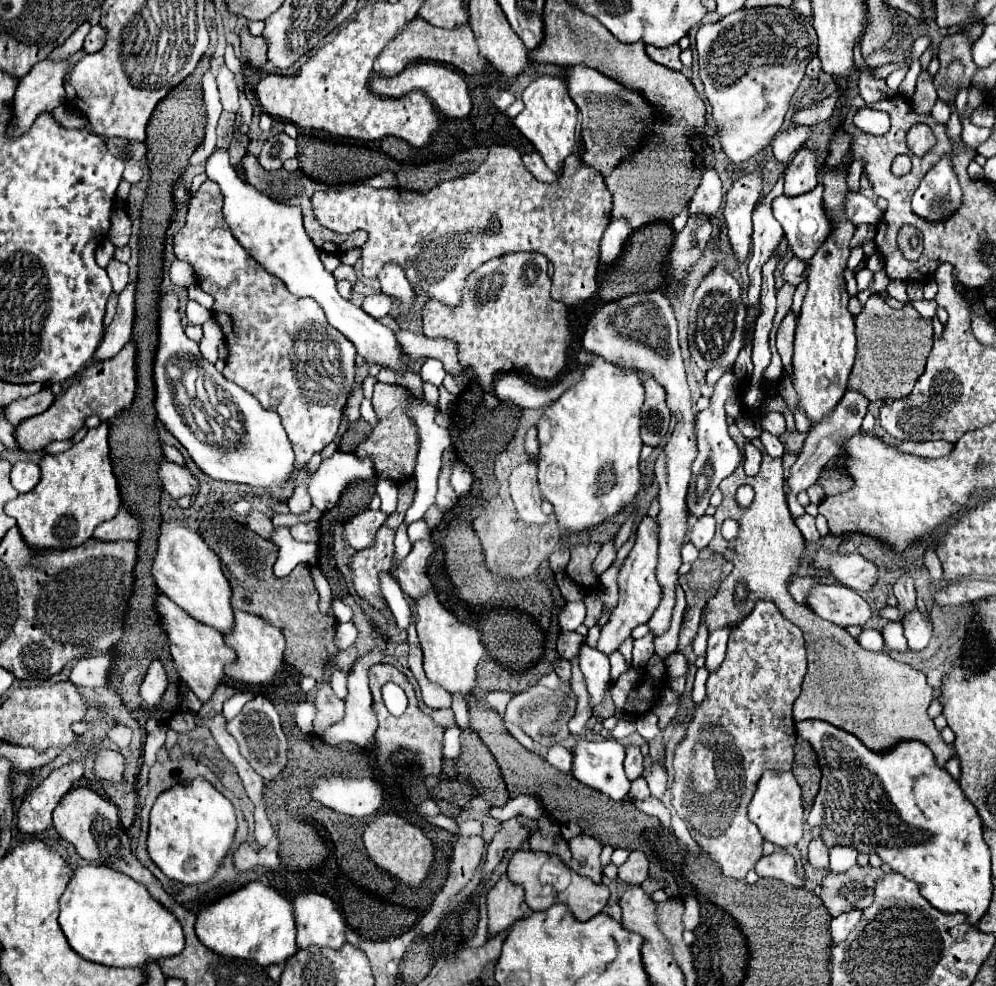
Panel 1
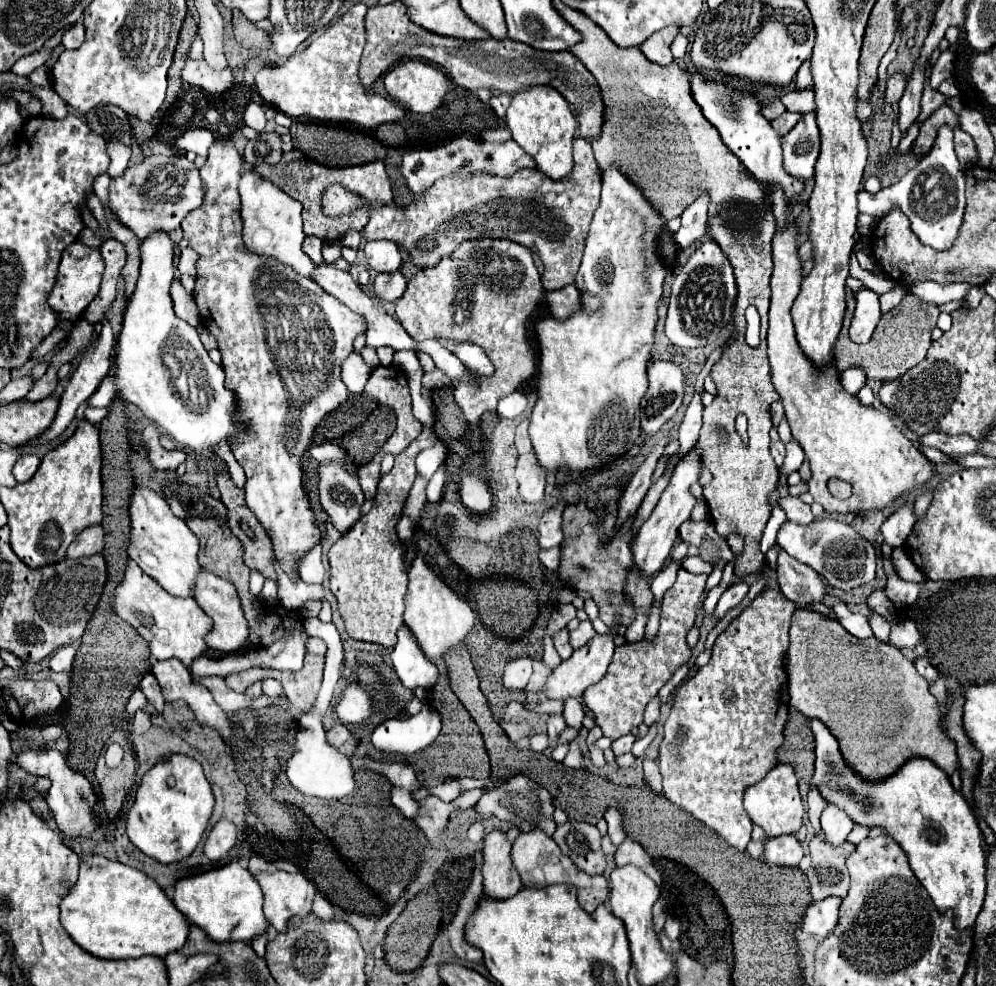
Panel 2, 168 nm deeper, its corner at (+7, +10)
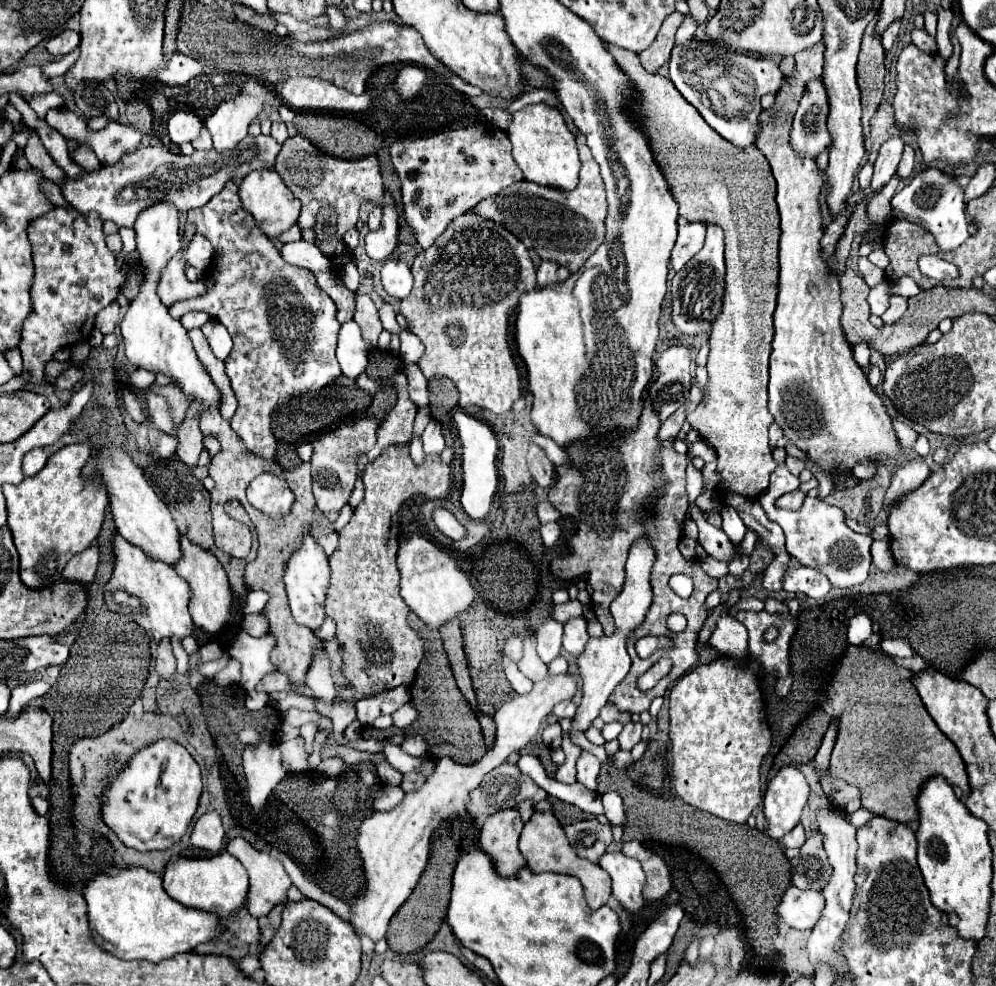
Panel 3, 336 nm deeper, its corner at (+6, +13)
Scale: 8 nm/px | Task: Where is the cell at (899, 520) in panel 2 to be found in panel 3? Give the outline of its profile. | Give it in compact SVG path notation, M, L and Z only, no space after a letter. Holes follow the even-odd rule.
M910 459L902 465L896 467L894 475L892 475L892 483L886 491L886 499L884 499L884 509L890 509L890 503L902 495L906 495L910 489L918 489L924 479L930 475L930 467L926 465L924 459Z

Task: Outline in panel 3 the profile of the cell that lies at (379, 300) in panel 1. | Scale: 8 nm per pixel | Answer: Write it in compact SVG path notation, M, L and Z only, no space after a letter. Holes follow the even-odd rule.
M392 257L382 265L382 285L386 289L386 293L394 299L404 299L410 295L412 291L412 275L410 275L410 267Z

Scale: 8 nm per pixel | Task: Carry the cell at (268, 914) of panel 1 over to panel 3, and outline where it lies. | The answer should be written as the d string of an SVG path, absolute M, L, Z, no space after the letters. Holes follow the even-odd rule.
M226 851L206 859L178 857L176 861L168 861L162 879L164 879L164 889L172 899L180 901L186 907L214 911L222 919L226 919L232 911L242 909L246 903L244 899L248 893L248 873L238 863L238 859L234 859Z

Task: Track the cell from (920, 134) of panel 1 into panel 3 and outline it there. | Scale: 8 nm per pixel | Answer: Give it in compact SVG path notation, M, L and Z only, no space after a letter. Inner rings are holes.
M894 177L890 183L886 183L886 185L882 187L882 191L880 191L876 197L870 199L870 203L866 205L866 217L868 217L870 223L882 225L882 223L888 219L888 215L890 215L890 211L892 211L890 199L892 199L892 195L896 193L898 183L900 183L898 177Z

